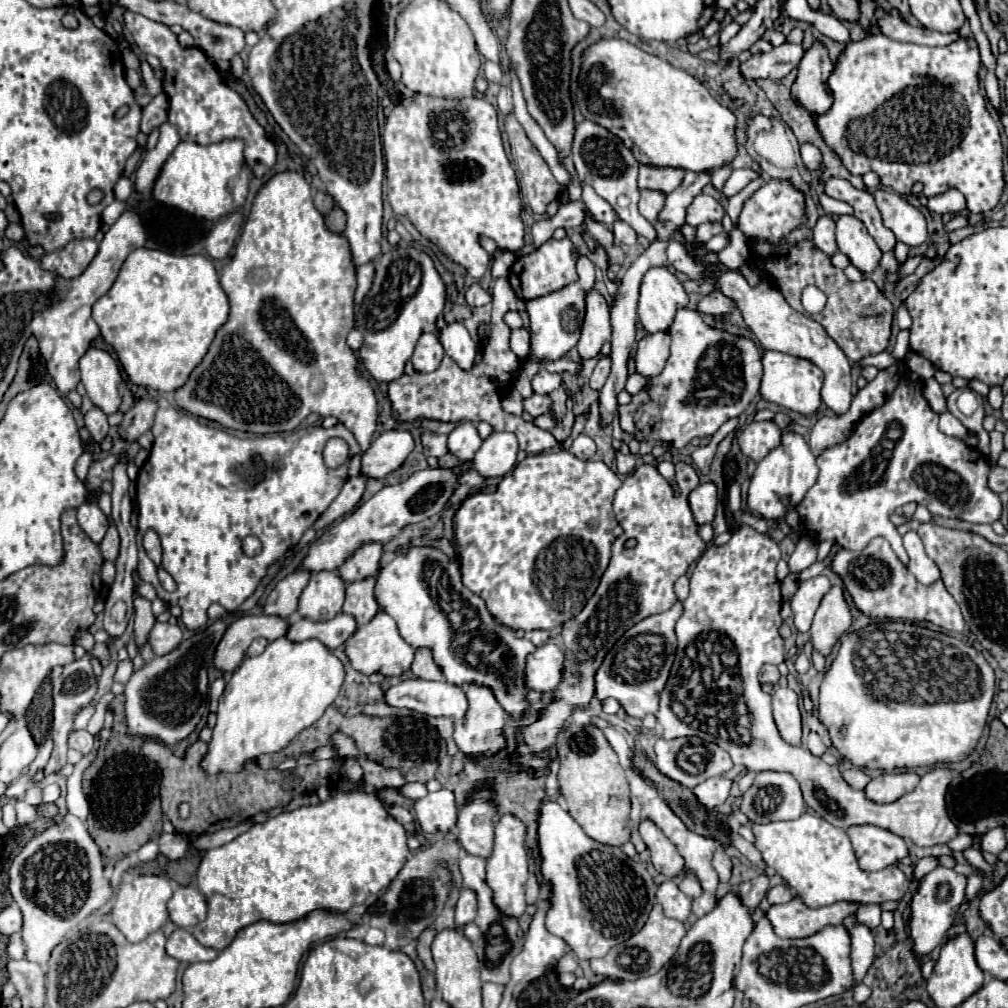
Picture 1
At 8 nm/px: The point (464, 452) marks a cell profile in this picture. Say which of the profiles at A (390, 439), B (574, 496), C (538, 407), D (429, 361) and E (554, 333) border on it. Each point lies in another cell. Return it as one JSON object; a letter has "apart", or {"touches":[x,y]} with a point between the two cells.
{"A":"apart","B":"apart","C":"apart","D":"apart","E":"apart"}

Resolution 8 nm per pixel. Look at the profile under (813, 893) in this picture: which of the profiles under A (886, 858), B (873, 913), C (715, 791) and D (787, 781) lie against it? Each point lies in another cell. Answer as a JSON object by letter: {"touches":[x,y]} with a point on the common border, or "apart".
{"A":{"touches":[856,858]},"B":{"touches":[869,903]},"C":"apart","D":{"touches":[779,820]}}

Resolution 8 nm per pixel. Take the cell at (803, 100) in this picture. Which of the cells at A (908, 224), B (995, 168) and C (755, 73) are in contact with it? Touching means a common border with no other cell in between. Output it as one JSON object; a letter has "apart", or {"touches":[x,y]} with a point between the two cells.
{"A":"apart","B":{"touches":[831,92]},"C":{"touches":[801,59]}}

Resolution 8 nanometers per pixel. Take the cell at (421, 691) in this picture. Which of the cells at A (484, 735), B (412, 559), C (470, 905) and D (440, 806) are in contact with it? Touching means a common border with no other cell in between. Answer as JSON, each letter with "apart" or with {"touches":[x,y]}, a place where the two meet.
{"A":{"touches":[467,705]},"B":{"touches":[454,683]},"C":"apart","D":"apart"}

